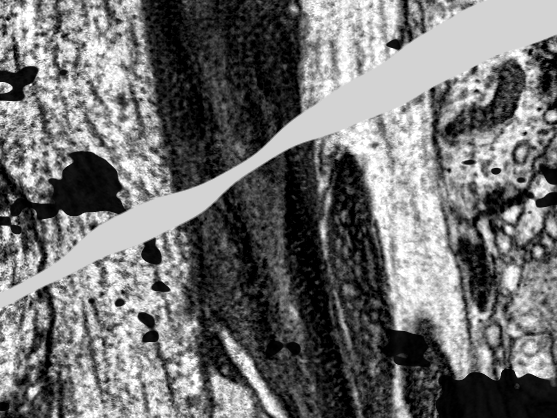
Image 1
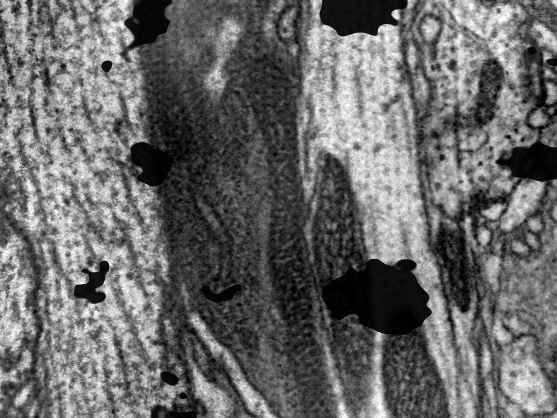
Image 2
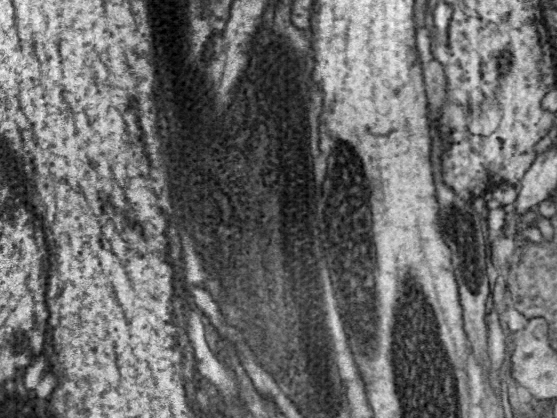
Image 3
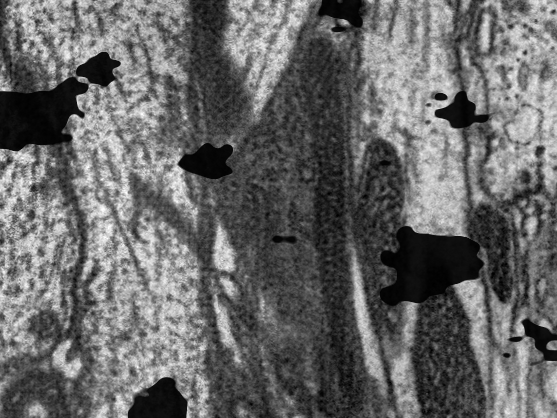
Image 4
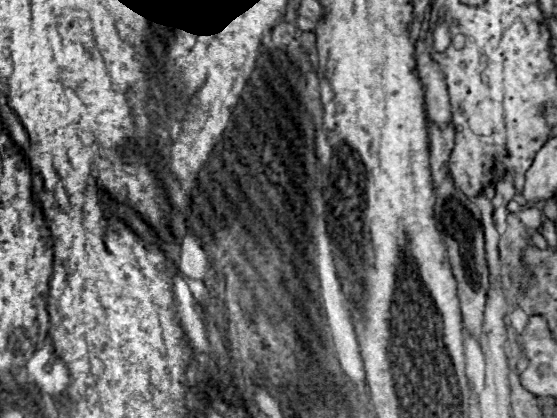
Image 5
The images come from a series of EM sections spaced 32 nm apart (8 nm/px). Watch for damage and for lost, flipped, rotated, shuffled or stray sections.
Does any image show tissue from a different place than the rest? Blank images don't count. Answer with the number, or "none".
none

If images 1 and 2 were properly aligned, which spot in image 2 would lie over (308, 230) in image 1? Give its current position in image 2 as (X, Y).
(292, 237)

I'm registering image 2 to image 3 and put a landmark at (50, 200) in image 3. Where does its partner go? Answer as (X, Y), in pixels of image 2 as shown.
(39, 218)

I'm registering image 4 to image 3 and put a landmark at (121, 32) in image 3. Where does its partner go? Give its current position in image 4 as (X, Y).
(164, 21)

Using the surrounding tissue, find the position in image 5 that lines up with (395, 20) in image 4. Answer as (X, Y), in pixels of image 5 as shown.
(352, 19)

